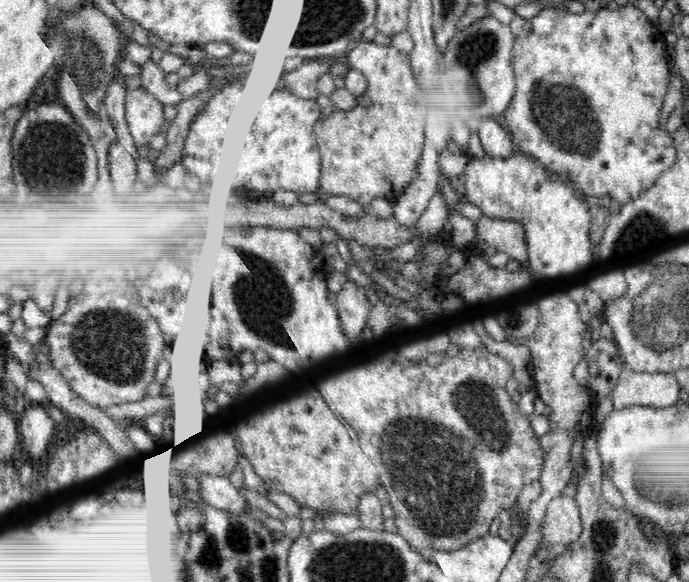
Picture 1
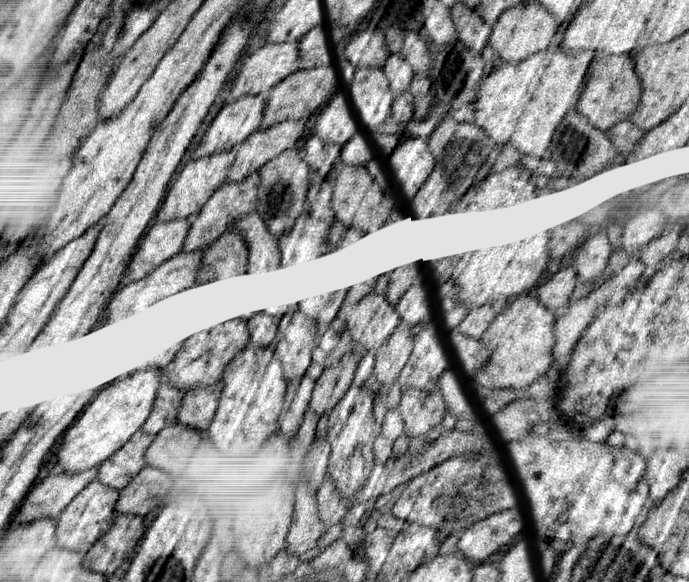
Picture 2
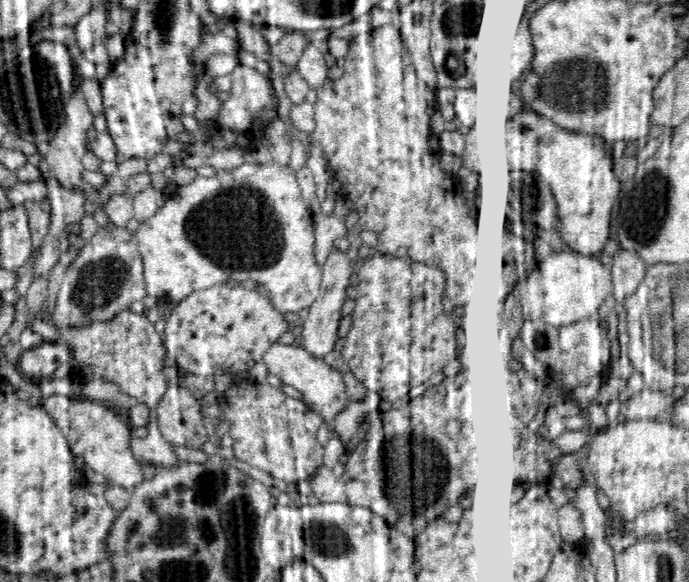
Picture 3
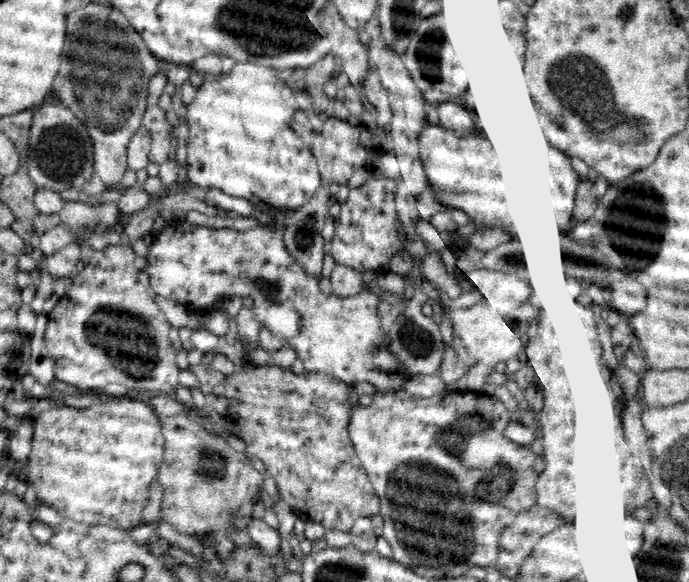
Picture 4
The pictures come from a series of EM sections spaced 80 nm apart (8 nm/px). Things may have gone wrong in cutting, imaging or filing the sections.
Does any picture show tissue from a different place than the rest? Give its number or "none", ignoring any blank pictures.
2

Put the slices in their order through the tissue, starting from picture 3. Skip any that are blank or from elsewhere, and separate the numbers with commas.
3, 1, 4

